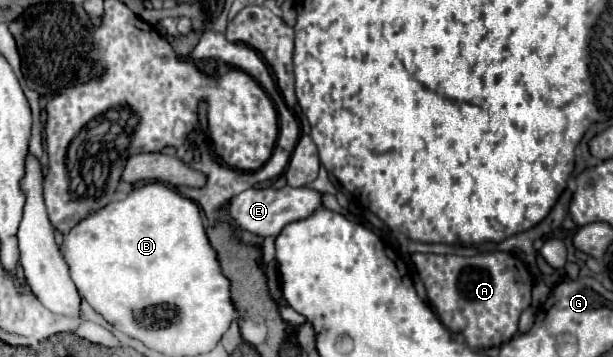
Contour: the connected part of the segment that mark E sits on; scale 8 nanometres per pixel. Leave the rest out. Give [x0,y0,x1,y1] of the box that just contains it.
[228,187,322,237]

